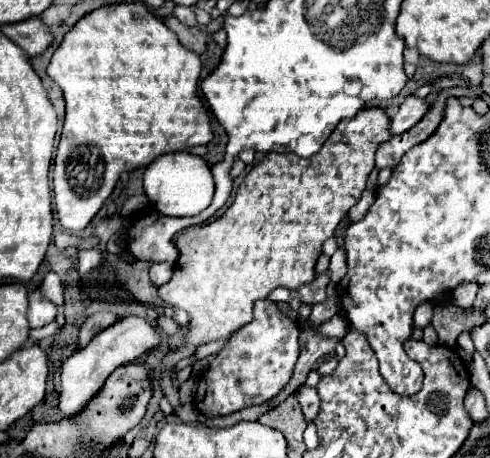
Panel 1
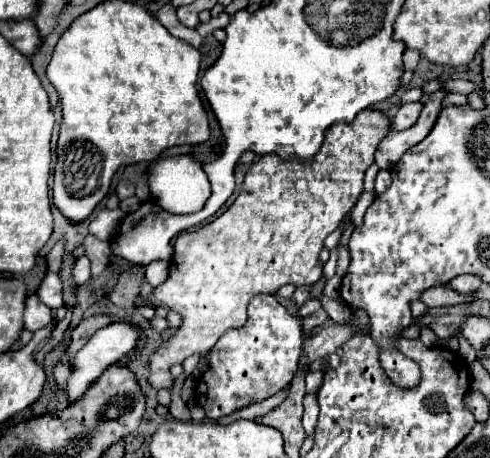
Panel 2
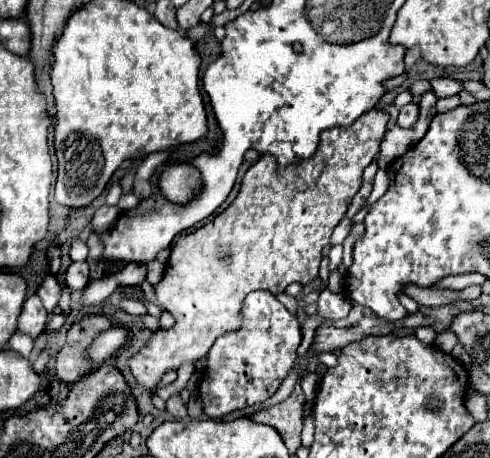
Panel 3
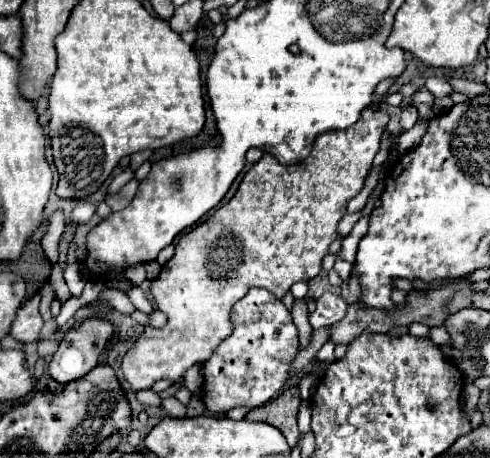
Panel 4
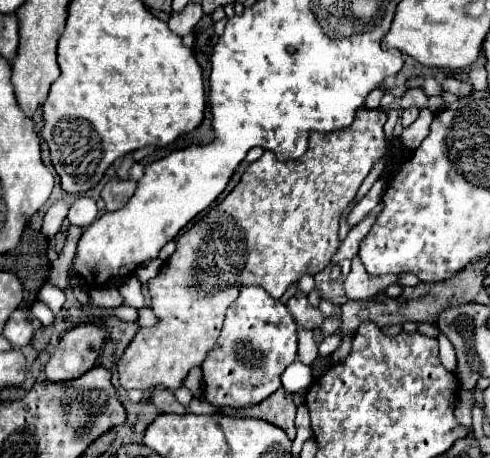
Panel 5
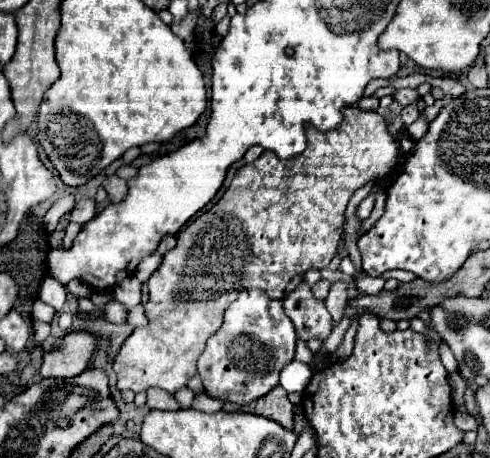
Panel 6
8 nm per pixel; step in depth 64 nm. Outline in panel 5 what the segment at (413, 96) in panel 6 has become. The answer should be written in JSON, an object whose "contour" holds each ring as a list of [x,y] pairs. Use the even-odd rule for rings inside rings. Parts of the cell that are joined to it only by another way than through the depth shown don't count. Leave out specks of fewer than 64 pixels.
{"contour":[[[408,88],[402,94],[402,106],[418,106],[426,108],[426,94],[420,88]]]}

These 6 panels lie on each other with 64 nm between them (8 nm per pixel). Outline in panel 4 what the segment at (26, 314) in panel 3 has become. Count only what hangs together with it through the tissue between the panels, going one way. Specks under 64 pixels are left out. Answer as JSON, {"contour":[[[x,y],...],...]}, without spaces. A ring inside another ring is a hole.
{"contour":[[[40,294],[32,296],[16,314],[16,320],[12,322],[10,328],[10,336],[22,344],[26,342],[34,342],[44,326],[42,316],[38,312],[38,304],[40,304]]]}

